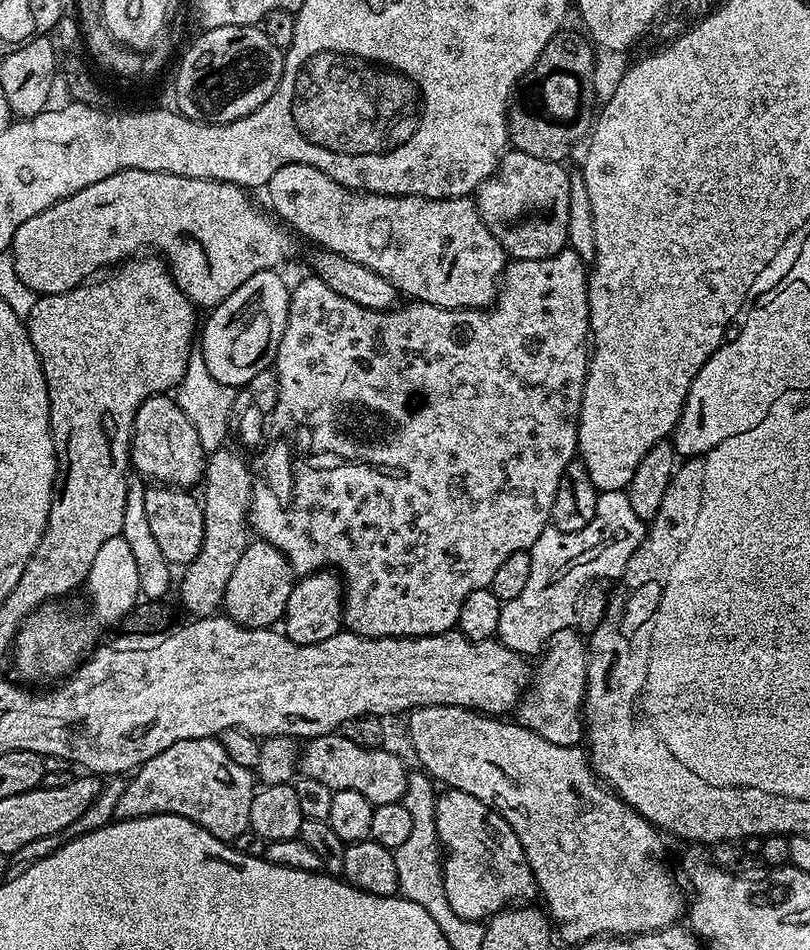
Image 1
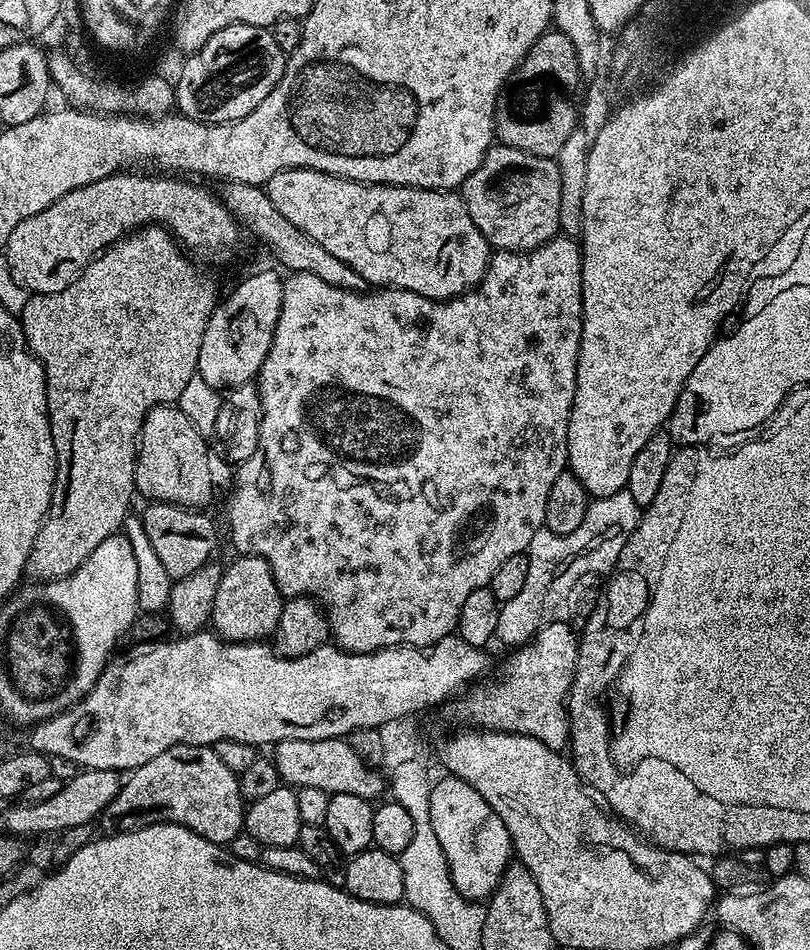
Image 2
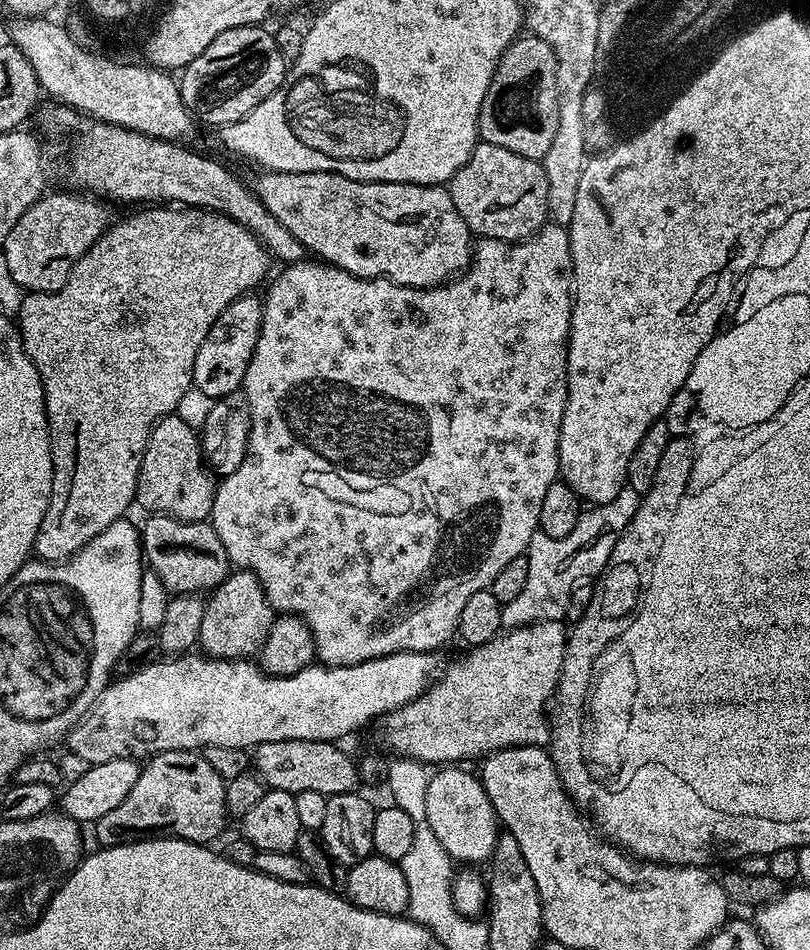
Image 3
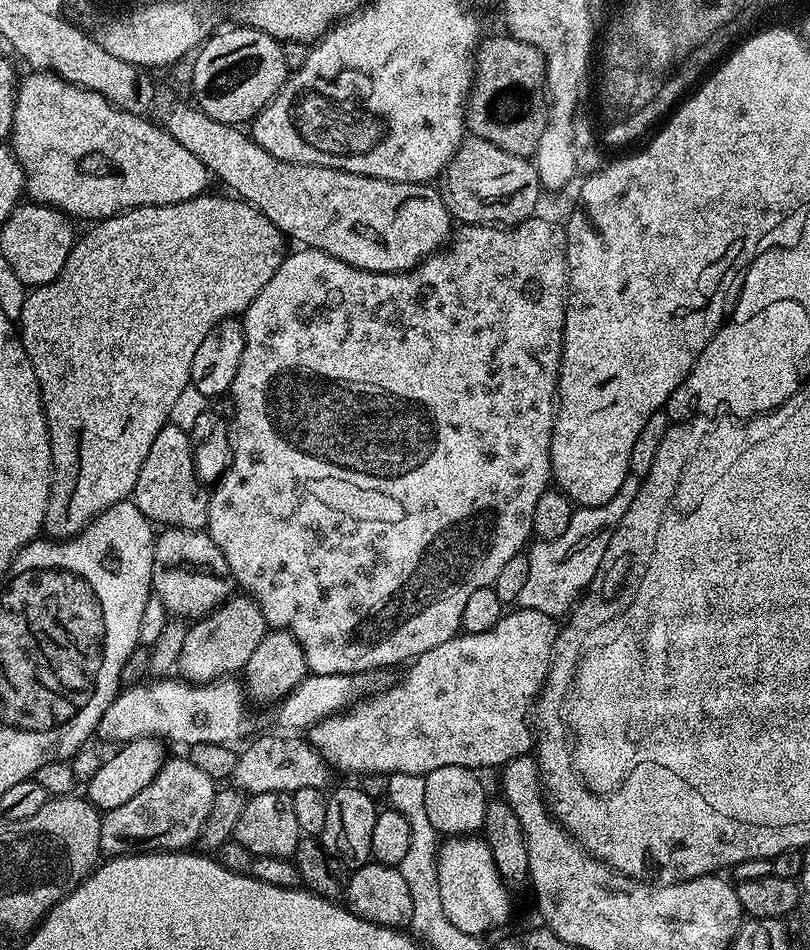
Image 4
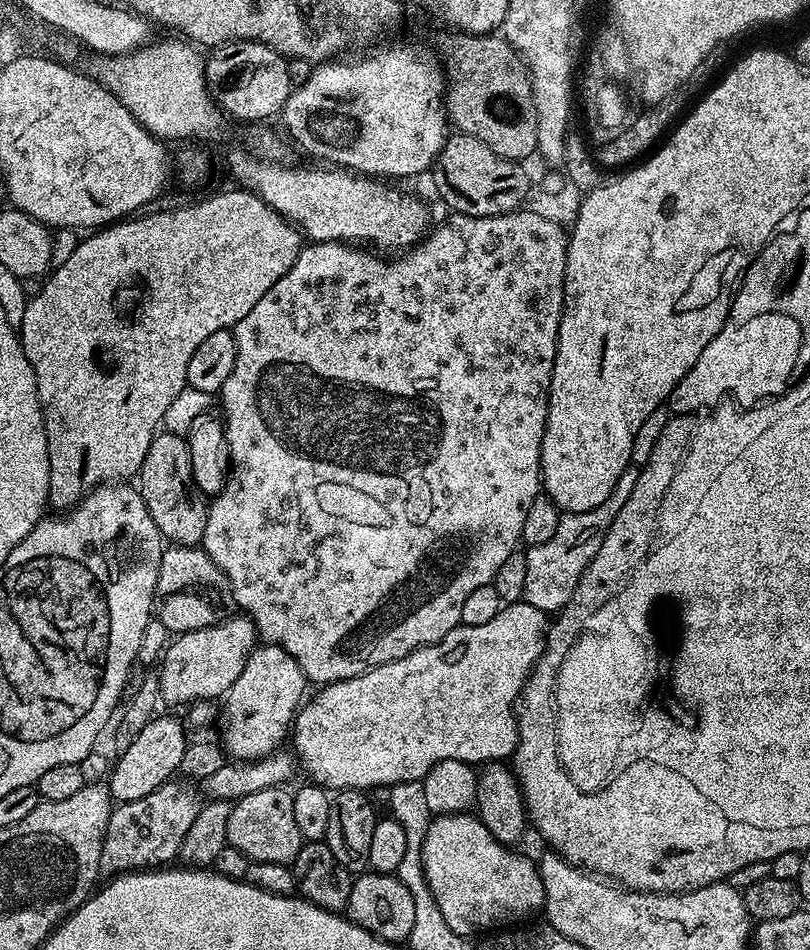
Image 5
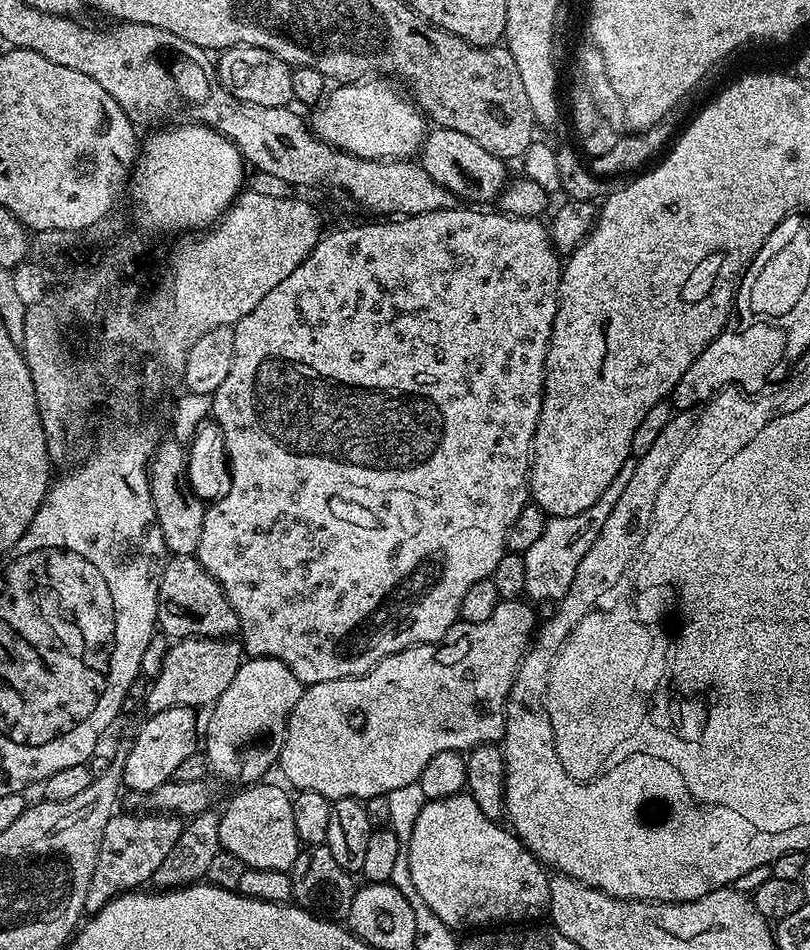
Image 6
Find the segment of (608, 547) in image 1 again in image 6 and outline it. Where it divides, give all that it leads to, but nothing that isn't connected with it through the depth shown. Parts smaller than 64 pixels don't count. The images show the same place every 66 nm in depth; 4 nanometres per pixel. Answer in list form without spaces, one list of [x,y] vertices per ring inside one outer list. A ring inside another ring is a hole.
[[[628,459],[622,466],[622,470],[618,470],[614,482],[606,486],[602,498],[598,498],[598,502],[594,502],[590,510],[582,510],[582,514],[573,516],[551,517],[546,530],[542,530],[542,535],[535,540],[534,546],[530,546],[530,550],[522,553],[526,562],[524,591],[533,601],[559,602],[568,593],[570,582],[574,582],[574,574],[578,574],[578,562],[582,562],[584,555],[590,551],[593,542],[600,536],[600,530],[606,518],[610,518],[610,510],[614,510],[618,498],[622,498],[622,490],[626,490],[626,485],[630,482],[635,469],[636,460]]]

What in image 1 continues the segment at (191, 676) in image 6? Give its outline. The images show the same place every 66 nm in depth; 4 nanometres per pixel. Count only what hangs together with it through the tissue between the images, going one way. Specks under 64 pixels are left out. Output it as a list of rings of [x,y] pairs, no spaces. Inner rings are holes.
[[[256,538],[242,550],[230,582],[224,591],[223,615],[236,624],[250,629],[272,628],[284,619],[286,602],[290,602],[290,590],[294,583],[294,573],[288,560],[270,542]]]

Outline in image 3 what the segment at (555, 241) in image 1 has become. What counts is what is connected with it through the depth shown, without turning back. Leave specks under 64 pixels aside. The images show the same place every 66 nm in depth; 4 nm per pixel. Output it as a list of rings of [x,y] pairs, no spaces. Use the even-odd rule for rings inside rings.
[[[477,143],[466,166],[447,185],[458,214],[477,237],[485,240],[524,240],[543,228],[548,215],[548,182],[543,163],[522,158],[502,146]]]

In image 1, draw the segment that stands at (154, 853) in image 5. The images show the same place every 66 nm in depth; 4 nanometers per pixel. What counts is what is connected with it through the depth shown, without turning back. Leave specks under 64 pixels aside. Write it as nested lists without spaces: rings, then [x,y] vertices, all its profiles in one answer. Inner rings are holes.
[[[207,736],[174,742],[174,746],[154,754],[154,758],[135,769],[132,778],[125,783],[122,798],[118,798],[116,820],[158,814],[181,816],[225,842],[234,842],[238,834],[249,831],[250,806],[258,784],[253,769],[231,760],[219,739]]]

